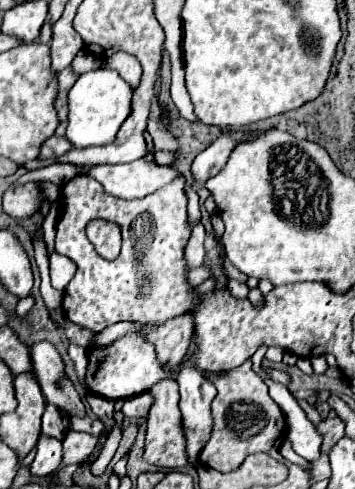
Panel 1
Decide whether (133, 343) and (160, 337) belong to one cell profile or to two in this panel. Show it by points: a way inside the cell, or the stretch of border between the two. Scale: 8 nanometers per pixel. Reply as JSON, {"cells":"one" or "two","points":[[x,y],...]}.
{"cells":"two","points":[[144,330],[147,339],[156,347],[160,362],[167,364],[169,367],[177,366],[186,355],[186,352],[190,350]]}

